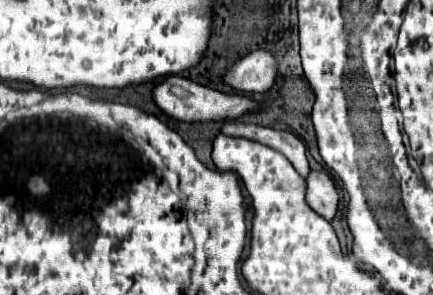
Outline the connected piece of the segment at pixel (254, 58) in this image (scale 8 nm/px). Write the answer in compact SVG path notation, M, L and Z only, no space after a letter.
M256 50L244 56L238 64L234 64L228 72L224 82L228 86L234 86L236 90L248 92L248 94L260 94L266 92L278 76L276 70L276 58L268 50Z

